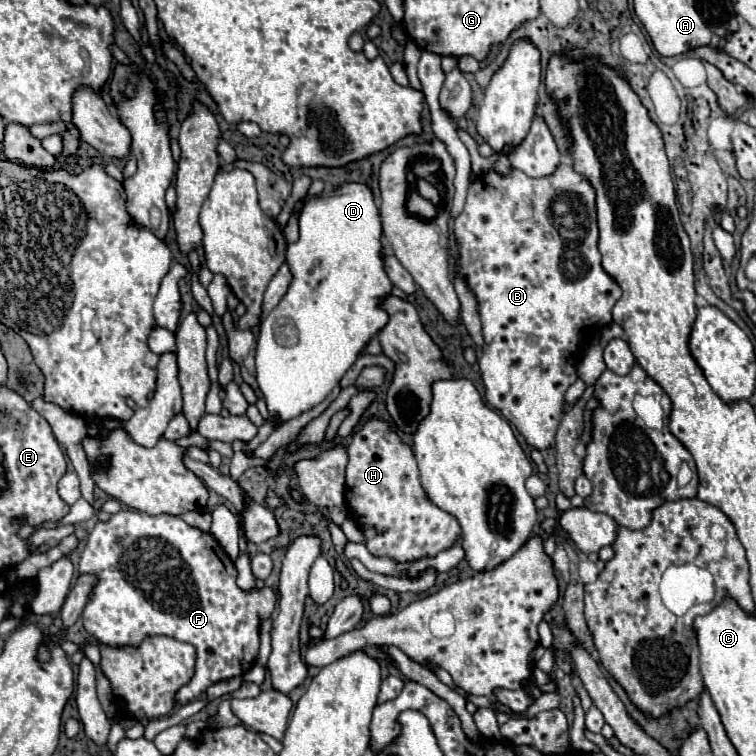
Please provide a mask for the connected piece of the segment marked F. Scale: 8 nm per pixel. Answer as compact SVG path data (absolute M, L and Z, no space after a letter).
M119 511L107 523L97 523L79 559L81 575L95 575L97 583L83 609L83 625L101 643L139 645L147 635L169 635L195 645L197 665L193 679L179 689L177 703L187 703L219 681L245 675L259 653L259 627L271 617L277 595L271 587L243 591L237 585L237 569L223 547L205 531L187 525L181 517L149 515L141 511Z

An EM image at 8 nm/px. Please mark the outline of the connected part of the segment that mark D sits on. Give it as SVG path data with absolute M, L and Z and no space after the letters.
M343 183L327 195L305 195L301 197L301 203L297 217L299 241L287 247L287 263L293 281L287 295L261 321L255 353L257 385L265 395L269 413L279 415L281 421L289 421L303 411L309 411L333 391L367 343L387 325L387 313L381 303L393 289L383 263L385 247L381 243L381 215L367 185Z

